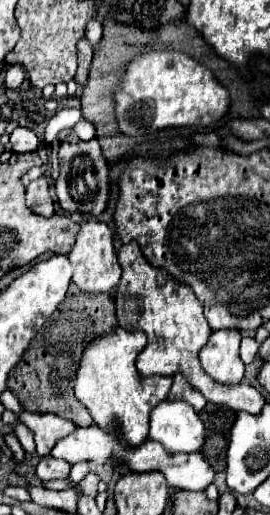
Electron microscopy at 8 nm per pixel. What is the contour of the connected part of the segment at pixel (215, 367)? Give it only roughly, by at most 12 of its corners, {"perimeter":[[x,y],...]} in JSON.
{"perimeter":[[212,332],[202,368],[222,384],[240,384],[240,332]]}

